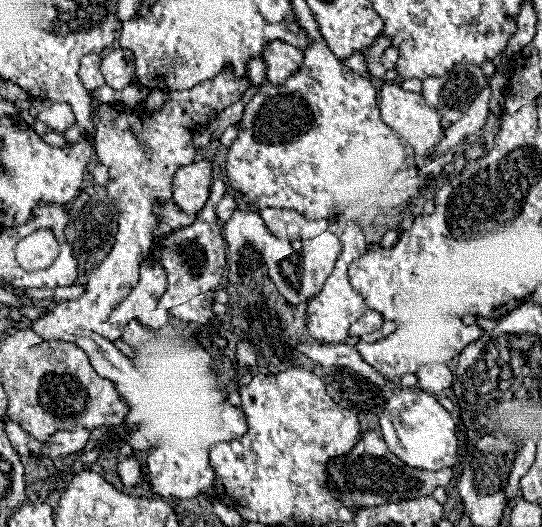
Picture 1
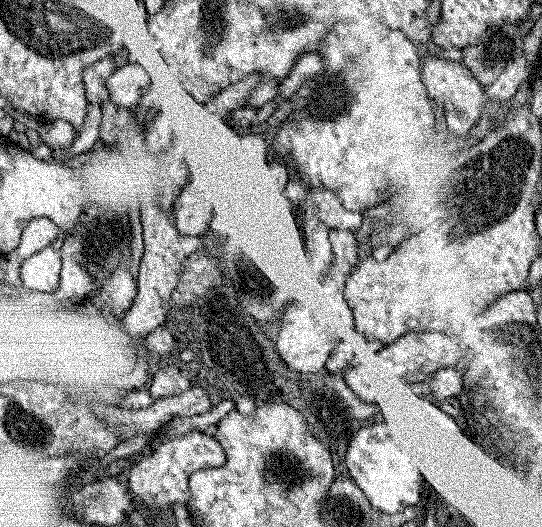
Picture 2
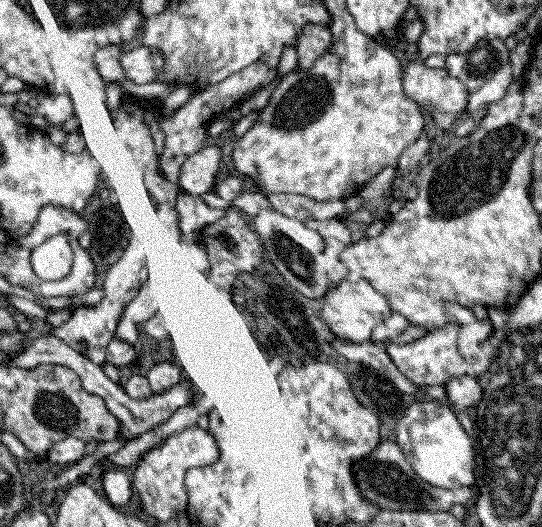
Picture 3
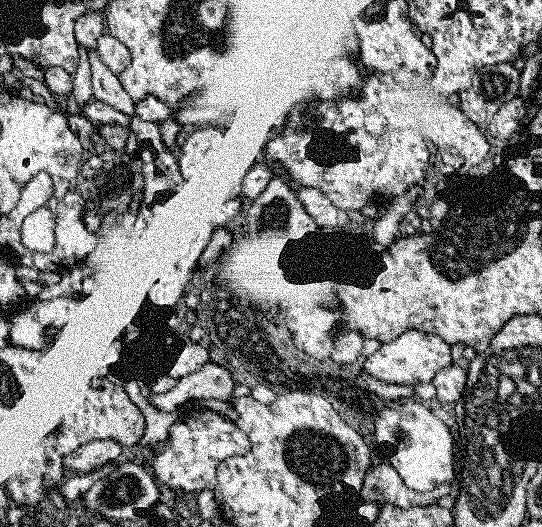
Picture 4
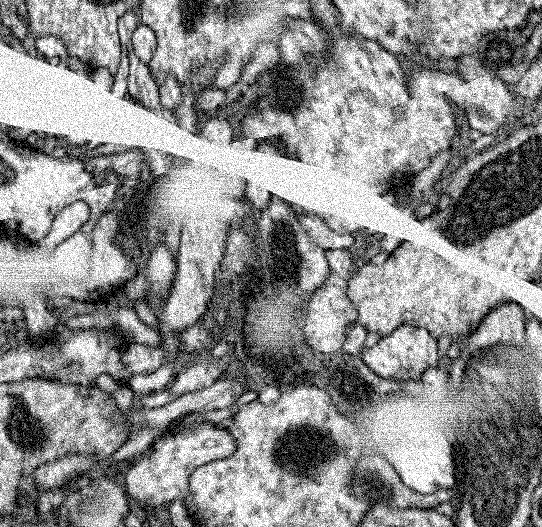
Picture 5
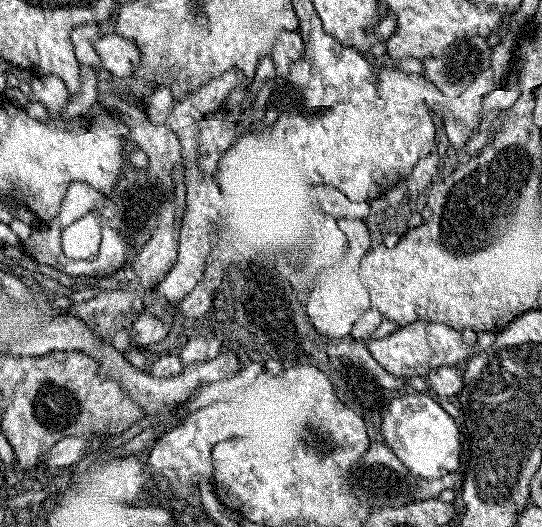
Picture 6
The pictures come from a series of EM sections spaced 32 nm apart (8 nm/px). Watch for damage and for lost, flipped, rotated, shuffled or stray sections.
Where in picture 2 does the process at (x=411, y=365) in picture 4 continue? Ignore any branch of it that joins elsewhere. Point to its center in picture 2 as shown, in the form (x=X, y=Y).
(x=411, y=360)

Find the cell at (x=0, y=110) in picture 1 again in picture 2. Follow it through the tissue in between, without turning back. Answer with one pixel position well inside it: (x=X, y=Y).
(x=2, y=128)

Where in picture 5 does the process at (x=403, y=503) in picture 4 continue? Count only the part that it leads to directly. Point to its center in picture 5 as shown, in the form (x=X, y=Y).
(x=377, y=480)

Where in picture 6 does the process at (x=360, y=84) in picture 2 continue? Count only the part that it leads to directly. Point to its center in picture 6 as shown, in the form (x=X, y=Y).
(x=354, y=122)

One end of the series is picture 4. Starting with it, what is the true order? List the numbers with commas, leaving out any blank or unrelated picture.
4, 5, 2, 6, 3, 1

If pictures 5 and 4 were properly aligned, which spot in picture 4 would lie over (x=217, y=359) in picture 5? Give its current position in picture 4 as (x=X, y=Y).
(x=196, y=345)

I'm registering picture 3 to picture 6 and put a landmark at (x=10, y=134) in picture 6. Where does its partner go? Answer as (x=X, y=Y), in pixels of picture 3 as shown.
(x=27, y=156)

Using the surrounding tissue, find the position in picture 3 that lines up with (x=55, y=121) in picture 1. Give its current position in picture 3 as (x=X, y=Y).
(x=52, y=115)

